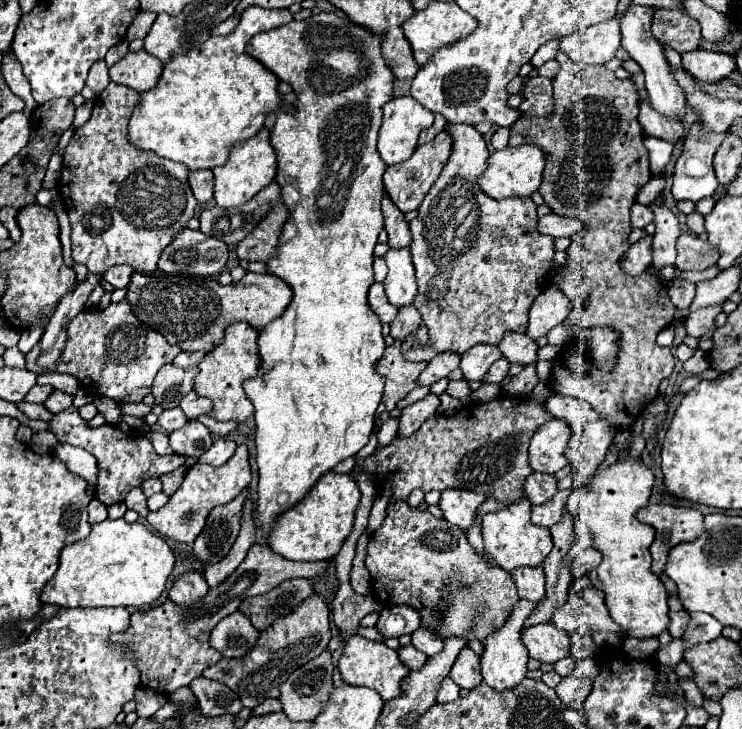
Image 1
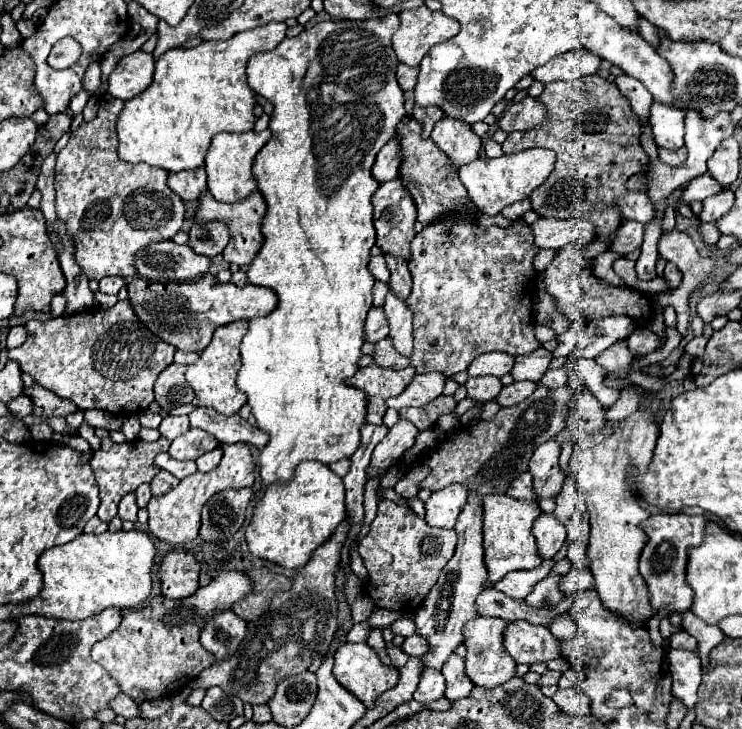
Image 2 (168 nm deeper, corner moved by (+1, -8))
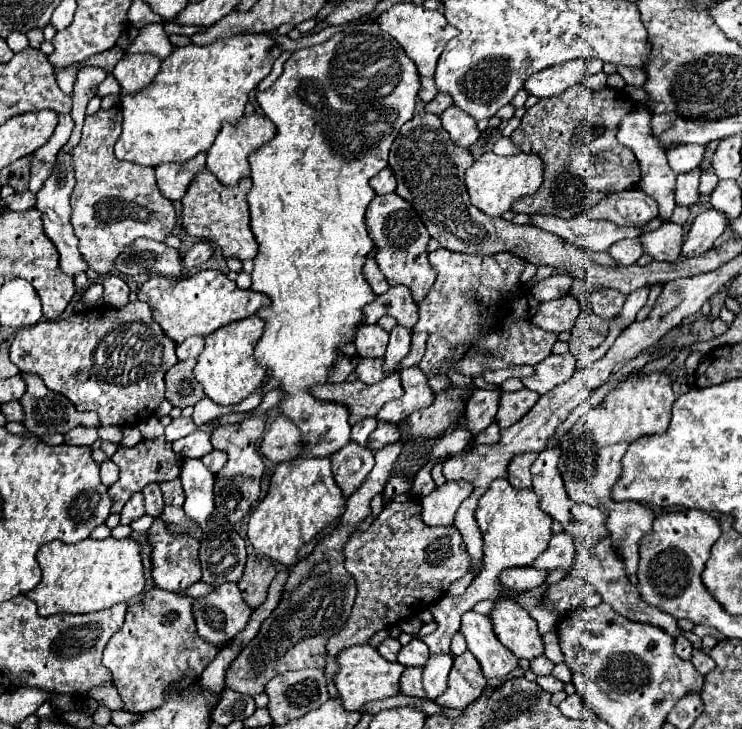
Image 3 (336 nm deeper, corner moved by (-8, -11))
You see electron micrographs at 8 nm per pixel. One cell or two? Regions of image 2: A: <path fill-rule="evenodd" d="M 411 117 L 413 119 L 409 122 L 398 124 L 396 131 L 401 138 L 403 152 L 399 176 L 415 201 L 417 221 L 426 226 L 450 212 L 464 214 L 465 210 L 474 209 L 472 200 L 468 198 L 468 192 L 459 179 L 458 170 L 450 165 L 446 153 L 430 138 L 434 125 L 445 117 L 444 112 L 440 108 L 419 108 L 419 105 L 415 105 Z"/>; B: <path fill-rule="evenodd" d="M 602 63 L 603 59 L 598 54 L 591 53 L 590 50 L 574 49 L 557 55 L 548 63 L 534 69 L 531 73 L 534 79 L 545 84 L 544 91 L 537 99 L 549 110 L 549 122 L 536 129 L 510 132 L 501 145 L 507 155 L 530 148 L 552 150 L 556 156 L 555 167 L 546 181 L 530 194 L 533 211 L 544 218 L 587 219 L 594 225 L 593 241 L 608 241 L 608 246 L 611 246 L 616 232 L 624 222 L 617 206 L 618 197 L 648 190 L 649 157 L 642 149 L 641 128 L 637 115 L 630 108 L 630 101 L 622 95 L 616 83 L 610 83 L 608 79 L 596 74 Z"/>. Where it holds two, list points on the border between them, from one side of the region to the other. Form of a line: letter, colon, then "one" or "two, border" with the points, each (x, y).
A: two, border (413, 118), (420, 124), (420, 135), (423, 138), (429, 138)
B: two, border (595, 74), (585, 74), (572, 80), (557, 79), (545, 84)

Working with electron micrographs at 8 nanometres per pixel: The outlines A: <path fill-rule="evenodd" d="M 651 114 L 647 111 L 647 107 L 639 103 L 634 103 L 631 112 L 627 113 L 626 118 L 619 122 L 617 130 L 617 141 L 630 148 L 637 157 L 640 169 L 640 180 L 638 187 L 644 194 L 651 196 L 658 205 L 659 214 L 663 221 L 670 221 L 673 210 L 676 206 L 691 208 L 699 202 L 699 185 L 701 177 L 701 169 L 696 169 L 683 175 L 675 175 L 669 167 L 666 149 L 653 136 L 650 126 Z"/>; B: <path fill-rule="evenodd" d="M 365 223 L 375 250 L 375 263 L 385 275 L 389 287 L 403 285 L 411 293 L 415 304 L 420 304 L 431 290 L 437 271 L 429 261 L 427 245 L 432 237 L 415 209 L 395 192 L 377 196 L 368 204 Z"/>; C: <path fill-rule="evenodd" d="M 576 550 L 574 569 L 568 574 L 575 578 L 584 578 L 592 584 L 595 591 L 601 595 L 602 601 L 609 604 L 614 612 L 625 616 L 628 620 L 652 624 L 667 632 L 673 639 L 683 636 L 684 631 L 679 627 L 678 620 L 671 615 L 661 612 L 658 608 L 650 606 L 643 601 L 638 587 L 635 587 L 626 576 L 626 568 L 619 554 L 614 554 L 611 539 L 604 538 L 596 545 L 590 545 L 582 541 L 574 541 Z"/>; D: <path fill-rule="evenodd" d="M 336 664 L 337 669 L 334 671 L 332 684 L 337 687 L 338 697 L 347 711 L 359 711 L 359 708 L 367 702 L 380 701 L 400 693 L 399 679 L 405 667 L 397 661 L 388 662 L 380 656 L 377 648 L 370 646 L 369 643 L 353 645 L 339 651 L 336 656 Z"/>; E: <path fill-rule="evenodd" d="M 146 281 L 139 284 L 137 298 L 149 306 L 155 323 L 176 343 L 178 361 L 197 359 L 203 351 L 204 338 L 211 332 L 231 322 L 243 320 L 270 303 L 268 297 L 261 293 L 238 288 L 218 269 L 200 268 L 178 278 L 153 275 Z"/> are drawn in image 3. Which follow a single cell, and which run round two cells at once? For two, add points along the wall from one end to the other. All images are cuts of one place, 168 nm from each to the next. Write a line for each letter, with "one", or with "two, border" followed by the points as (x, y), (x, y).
A: two, border (677, 175), (673, 190), (673, 199), (676, 205)
B: one
C: one
D: one
E: two, border (203, 339), (198, 335), (189, 335), (176, 344)

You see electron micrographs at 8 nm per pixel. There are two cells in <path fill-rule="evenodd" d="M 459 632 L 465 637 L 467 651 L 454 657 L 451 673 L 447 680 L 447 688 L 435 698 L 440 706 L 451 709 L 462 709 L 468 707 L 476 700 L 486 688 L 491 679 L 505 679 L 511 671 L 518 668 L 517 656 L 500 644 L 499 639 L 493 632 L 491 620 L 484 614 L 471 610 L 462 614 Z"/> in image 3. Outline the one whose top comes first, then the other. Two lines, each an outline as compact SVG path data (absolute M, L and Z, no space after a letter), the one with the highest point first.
M473 609L465 612L461 616L459 632L465 637L467 649L477 658L487 681L505 679L518 668L520 658L500 644L488 616Z
M468 649L454 657L447 688L435 698L435 702L445 708L466 708L481 696L487 682L477 658Z

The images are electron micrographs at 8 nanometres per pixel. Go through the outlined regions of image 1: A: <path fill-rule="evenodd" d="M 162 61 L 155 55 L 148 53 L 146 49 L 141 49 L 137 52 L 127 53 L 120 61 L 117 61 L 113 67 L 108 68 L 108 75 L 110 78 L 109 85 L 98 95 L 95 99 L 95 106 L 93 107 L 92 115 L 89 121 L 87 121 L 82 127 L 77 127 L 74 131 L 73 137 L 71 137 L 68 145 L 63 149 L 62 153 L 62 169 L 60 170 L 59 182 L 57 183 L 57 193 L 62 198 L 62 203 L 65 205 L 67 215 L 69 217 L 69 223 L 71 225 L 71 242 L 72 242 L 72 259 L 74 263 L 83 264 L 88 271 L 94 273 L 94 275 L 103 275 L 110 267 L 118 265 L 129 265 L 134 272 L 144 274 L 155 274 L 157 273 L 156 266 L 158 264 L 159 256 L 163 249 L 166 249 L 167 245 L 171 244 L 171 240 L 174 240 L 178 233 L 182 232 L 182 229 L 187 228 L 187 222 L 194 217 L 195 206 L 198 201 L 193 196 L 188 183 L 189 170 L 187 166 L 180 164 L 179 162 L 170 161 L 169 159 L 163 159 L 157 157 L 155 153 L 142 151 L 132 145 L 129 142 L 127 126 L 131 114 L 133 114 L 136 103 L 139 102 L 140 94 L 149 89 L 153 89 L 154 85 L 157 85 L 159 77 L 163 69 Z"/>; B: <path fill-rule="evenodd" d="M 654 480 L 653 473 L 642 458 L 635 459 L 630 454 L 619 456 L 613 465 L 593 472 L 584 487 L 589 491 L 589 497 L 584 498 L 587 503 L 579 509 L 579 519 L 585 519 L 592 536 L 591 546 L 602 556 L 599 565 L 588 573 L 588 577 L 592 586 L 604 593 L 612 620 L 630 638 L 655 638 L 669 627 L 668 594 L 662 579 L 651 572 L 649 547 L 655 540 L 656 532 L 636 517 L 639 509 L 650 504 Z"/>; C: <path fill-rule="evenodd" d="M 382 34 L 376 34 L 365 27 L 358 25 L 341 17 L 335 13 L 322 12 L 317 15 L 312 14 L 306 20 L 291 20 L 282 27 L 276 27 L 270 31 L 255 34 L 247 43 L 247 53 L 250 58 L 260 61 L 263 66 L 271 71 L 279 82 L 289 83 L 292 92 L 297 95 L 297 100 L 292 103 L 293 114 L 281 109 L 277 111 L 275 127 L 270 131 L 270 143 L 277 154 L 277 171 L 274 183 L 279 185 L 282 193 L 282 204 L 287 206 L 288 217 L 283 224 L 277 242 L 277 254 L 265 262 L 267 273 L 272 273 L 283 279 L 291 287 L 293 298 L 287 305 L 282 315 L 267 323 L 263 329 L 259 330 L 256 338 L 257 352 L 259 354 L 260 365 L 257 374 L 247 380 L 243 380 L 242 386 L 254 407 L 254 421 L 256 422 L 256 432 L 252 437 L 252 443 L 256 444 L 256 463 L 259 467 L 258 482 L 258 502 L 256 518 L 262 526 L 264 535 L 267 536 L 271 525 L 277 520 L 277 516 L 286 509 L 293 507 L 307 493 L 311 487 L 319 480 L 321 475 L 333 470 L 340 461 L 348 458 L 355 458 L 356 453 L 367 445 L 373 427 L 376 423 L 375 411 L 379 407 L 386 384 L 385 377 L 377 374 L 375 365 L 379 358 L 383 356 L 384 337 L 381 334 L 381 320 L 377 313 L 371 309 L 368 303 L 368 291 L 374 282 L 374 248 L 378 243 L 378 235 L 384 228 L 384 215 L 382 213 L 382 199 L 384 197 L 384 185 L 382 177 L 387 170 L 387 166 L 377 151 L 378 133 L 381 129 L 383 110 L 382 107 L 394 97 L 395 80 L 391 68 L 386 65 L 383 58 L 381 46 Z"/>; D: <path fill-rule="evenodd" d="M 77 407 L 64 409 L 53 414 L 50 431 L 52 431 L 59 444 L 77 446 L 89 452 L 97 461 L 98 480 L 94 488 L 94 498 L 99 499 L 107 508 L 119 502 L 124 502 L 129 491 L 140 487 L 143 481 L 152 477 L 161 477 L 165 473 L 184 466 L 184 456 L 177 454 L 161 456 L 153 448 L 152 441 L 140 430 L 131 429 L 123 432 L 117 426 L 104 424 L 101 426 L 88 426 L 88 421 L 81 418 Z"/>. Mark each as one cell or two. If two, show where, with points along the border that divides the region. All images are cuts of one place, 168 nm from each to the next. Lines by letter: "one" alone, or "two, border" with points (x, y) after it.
A: two, border (110, 82), (128, 86), (140, 93)
B: one
C: one
D: one

